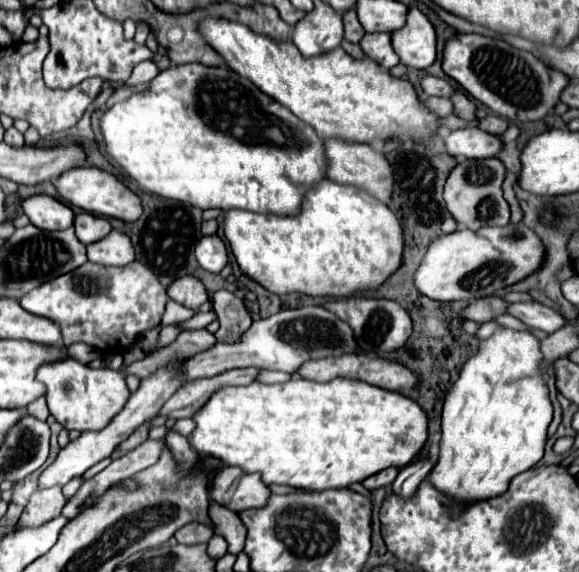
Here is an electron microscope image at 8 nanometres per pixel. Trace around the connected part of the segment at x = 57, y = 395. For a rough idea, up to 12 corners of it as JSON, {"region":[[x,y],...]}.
{"region":[[70,357],[42,365],[50,413],[98,431],[130,397],[124,375]]}

